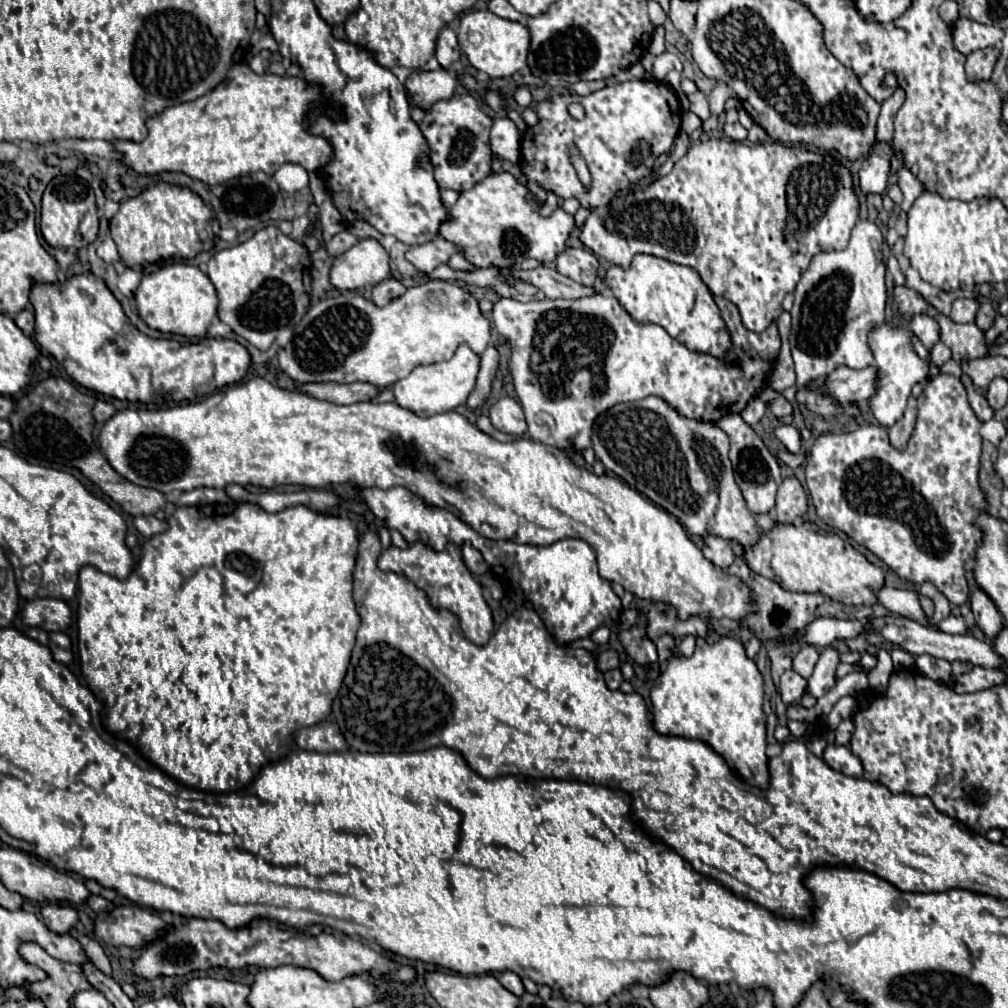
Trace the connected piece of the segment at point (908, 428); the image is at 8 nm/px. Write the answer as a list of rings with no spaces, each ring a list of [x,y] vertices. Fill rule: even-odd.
[[[911,397],[909,403],[907,403],[907,409],[905,409],[905,415],[901,421],[897,421],[891,429],[889,429],[889,441],[895,449],[903,451],[907,441],[911,439],[913,435],[913,429],[915,429],[915,421],[917,421],[917,401]]]

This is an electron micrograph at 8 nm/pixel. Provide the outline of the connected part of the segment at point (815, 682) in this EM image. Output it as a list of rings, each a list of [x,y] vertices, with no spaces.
[[[827,647],[817,665],[815,665],[815,671],[813,675],[809,677],[807,681],[807,693],[811,693],[815,699],[823,697],[833,685],[835,685],[835,669],[839,665],[839,653],[831,647]]]

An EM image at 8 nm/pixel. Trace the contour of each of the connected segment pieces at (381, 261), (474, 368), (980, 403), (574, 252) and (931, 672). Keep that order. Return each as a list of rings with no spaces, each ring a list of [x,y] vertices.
[[[361,239],[341,257],[333,259],[331,285],[337,289],[363,289],[391,277],[389,253],[377,239]]]
[[[463,343],[463,345],[459,345],[459,349],[455,351],[455,355],[449,361],[415,367],[405,379],[397,381],[393,387],[395,399],[401,407],[411,409],[419,417],[431,417],[437,413],[453,411],[455,407],[463,405],[467,401],[469,393],[475,389],[479,367],[481,367],[481,357]]]
[[[961,375],[961,381],[963,381],[965,389],[967,389],[969,403],[971,403],[973,411],[975,411],[975,415],[977,415],[981,421],[989,421],[989,419],[993,419],[993,409],[989,407],[985,395],[979,395],[979,393],[975,391],[975,387],[973,387],[973,383],[971,383],[971,379],[969,379],[967,375]]]
[[[565,249],[555,263],[557,271],[581,285],[593,285],[599,269],[597,257],[589,249]]]
[[[919,655],[915,659],[915,665],[925,677],[933,681],[943,681],[943,683],[951,681],[951,663],[945,659],[937,659],[931,655]]]

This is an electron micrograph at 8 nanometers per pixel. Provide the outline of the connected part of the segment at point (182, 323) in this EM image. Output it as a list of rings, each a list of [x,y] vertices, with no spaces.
[[[183,263],[169,265],[159,269],[157,273],[145,275],[139,289],[135,291],[135,301],[139,315],[151,329],[187,337],[203,337],[211,321],[217,317],[219,305],[217,291],[207,273],[203,273],[199,267]]]

